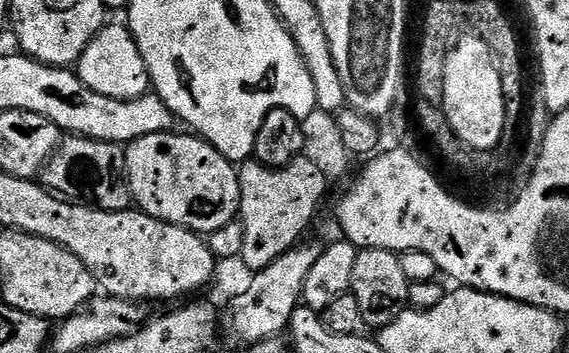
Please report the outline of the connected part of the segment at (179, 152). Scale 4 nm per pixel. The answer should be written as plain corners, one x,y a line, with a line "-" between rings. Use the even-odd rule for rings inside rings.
164,132
139,138
126,147
127,179
131,185
131,196
134,205
142,213
159,218
174,226
183,226
193,230
200,236
209,236
217,228
225,228
225,224
239,218
239,171
217,148
213,148
205,139
194,133

